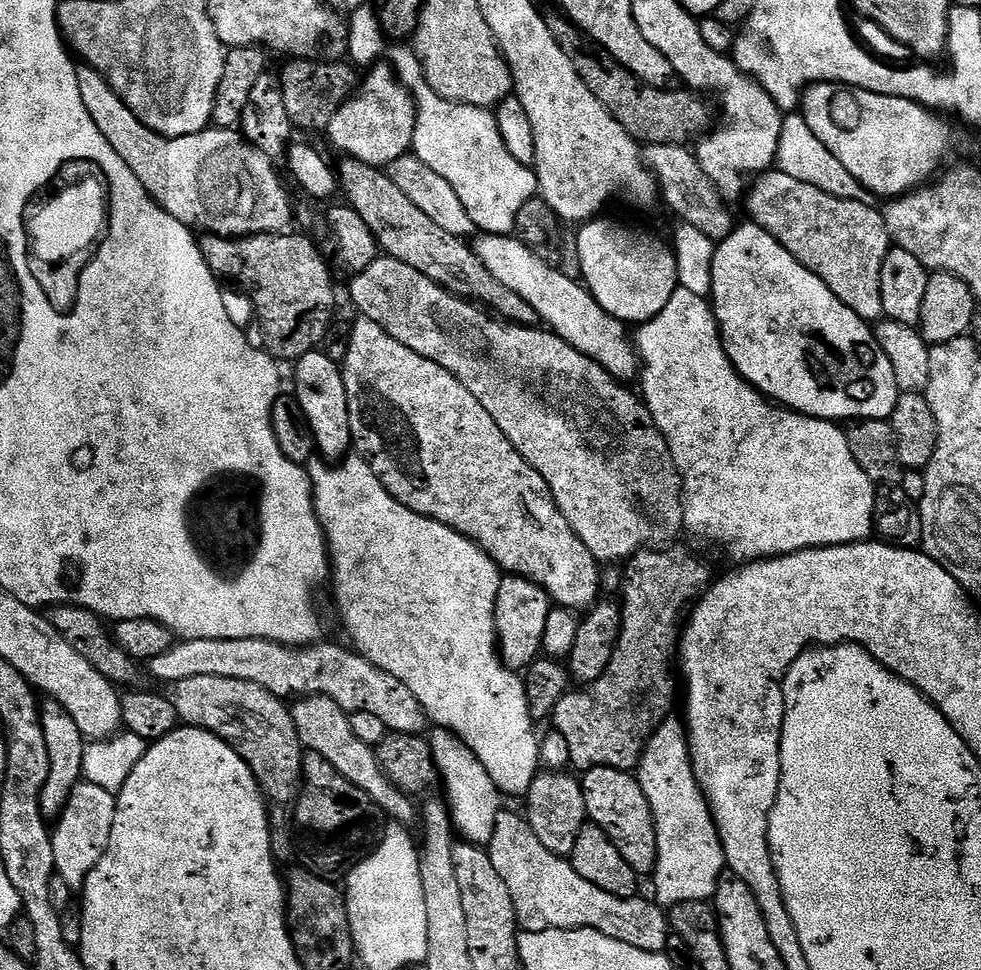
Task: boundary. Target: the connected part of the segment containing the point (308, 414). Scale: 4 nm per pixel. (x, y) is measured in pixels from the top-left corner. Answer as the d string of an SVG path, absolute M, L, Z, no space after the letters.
M313 350L295 361L294 368L296 368L294 400L298 405L299 415L306 421L306 428L315 443L315 451L328 459L325 461L339 461L353 447L348 399L341 365L330 359L327 351Z

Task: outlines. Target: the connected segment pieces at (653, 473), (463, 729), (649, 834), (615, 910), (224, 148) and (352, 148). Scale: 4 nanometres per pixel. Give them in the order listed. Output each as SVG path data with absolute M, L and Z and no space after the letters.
M381 255L380 259L375 260L370 266L366 266L366 270L355 273L351 278L353 279L352 304L360 311L359 315L370 322L378 322L378 326L382 326L382 330L386 334L390 334L390 338L402 342L402 346L414 350L414 354L422 354L422 358L426 358L430 362L442 366L450 374L454 374L454 378L458 378L458 382L462 382L462 386L466 386L466 390L470 390L470 394L474 394L474 398L478 398L478 402L482 402L482 410L486 410L486 414L490 414L490 418L494 418L498 430L502 430L502 434L506 434L506 438L514 446L514 450L518 450L520 457L546 482L548 495L552 497L558 510L574 530L574 534L586 546L586 550L590 550L590 554L594 554L596 561L627 561L629 556L633 556L641 548L652 545L671 545L668 543L678 539L680 532L685 531L682 485L679 475L674 474L674 465L672 455L668 452L668 444L660 437L660 432L652 427L652 418L642 407L641 401L637 397L635 400L624 389L627 387L621 386L613 380L603 368L574 350L555 332L545 330L540 326L501 322L495 315L485 311L483 307L477 306L465 297L447 292L442 285L426 278L426 274L418 274L418 270L414 270L414 266L406 266L406 262L398 262L392 256Z
M359 454L349 455L341 459L335 466L324 466L321 472L312 472L310 476L310 487L312 489L312 504L314 505L314 515L319 527L324 530L327 555L330 557L330 585L336 591L336 608L340 611L340 620L344 623L344 628L348 631L348 636L352 639L351 647L357 655L366 659L378 670L385 672L406 686L414 698L418 698L420 708L425 717L435 727L445 728L452 732L473 755L476 756L485 772L495 784L497 793L508 796L523 797L527 793L533 778L537 775L541 767L540 746L541 741L538 736L532 733L532 716L528 713L530 701L528 690L524 687L523 679L515 676L508 668L500 665L500 660L496 657L498 653L498 641L496 639L496 626L492 623L494 606L496 605L496 594L502 579L502 573L496 564L483 550L467 536L459 536L453 528L447 528L444 524L439 524L437 520L430 520L425 516L419 516L416 512L410 511L406 506L402 506L389 494L380 480L374 474L374 470L368 465L367 460Z
M590 768L583 776L587 819L608 835L618 854L632 867L633 873L651 873L656 866L656 833L652 811L640 788L639 779L632 772L619 772L613 768Z
M501 810L492 823L486 851L498 878L506 884L516 911L517 925L525 932L551 928L589 928L647 952L663 953L670 924L661 905L651 899L615 896L579 876L565 857L546 850L518 811Z
M80 66L76 69L78 90L82 94L82 106L90 114L94 126L110 142L114 154L126 162L133 174L142 182L148 195L156 201L156 205L164 212L169 212L178 222L187 228L199 230L204 234L239 238L242 236L263 236L265 234L280 234L291 220L294 220L294 208L288 201L288 192L280 185L280 178L275 170L268 165L267 156L259 152L241 133L226 128L209 127L193 136L159 136L145 127L136 115L123 104L120 95L104 81L100 73L93 68Z
M373 67L369 71L373 72L359 81L358 91L333 111L326 129L329 142L345 152L345 157L379 170L405 156L416 129L416 105L411 92L397 80L391 67L380 67Z

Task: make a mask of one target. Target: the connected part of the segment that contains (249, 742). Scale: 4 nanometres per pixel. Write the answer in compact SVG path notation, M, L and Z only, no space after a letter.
M186 678L171 685L170 699L176 711L176 719L181 725L200 728L224 740L252 769L255 779L265 789L274 787L280 779L290 779L292 771L299 766L302 745L296 736L296 729L291 726L280 728L280 724L289 723L289 713L280 697L271 696L269 692L262 690L262 686L254 686L254 682L238 682L238 678Z

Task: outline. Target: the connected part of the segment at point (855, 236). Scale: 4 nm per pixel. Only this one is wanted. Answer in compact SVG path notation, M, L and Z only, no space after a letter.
M769 170L746 192L747 219L775 238L799 264L814 273L865 322L881 319L878 281L890 249L883 215L868 202L834 198L779 170Z

